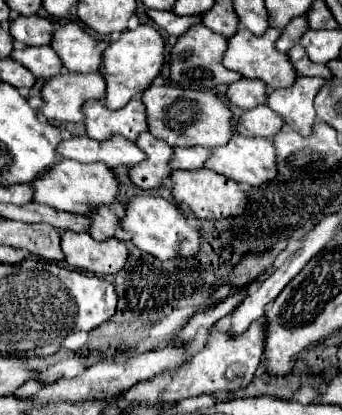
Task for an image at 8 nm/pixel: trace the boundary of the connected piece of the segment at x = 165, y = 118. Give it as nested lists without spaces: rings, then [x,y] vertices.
[[[152,84],[148,90],[142,92],[142,102],[146,104],[150,132],[156,138],[164,140],[168,146],[218,148],[228,144],[234,134],[234,114],[228,108],[228,104],[212,90],[194,90],[172,84],[164,86]]]

